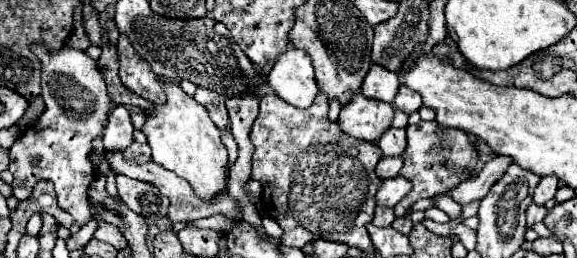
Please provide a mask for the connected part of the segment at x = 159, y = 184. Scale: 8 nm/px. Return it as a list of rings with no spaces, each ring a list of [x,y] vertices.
[[[105,151],[105,159],[107,159],[107,163],[111,165],[111,169],[113,169],[115,173],[123,173],[123,175],[127,175],[127,177],[131,177],[131,179],[139,179],[139,181],[145,181],[145,183],[153,183],[165,197],[168,197],[170,206],[167,217],[173,224],[177,223],[177,221],[191,223],[191,221],[197,221],[197,219],[201,219],[201,217],[211,217],[211,215],[217,215],[217,213],[241,221],[239,209],[235,207],[235,203],[231,201],[231,197],[229,197],[227,193],[223,193],[223,197],[217,197],[211,205],[207,205],[207,201],[199,201],[199,197],[195,197],[195,193],[193,193],[193,189],[187,185],[187,181],[183,181],[179,175],[175,175],[175,173],[171,173],[171,171],[155,165],[153,161],[149,161],[149,163],[127,161],[127,159],[123,157],[123,151]]]

